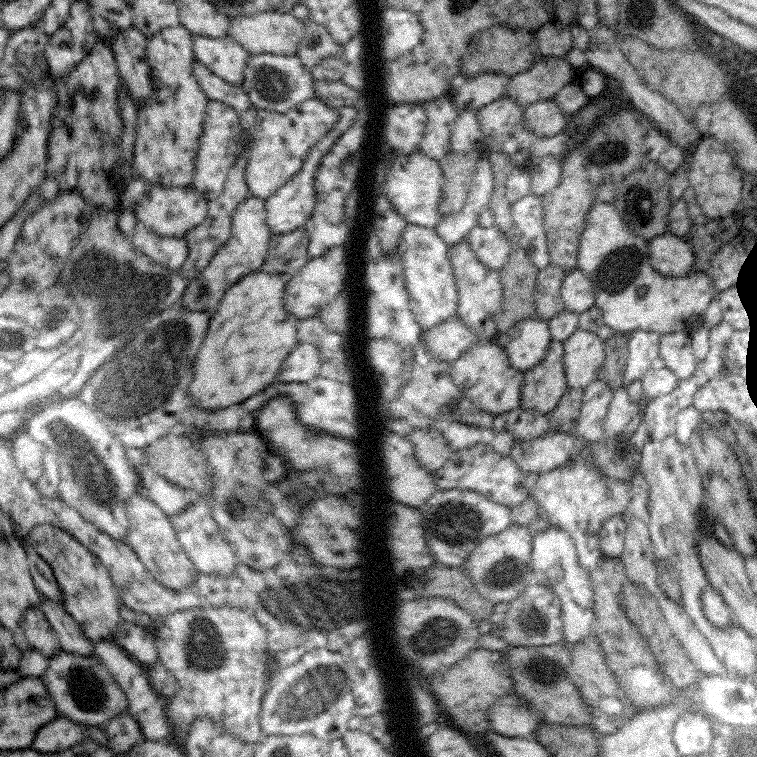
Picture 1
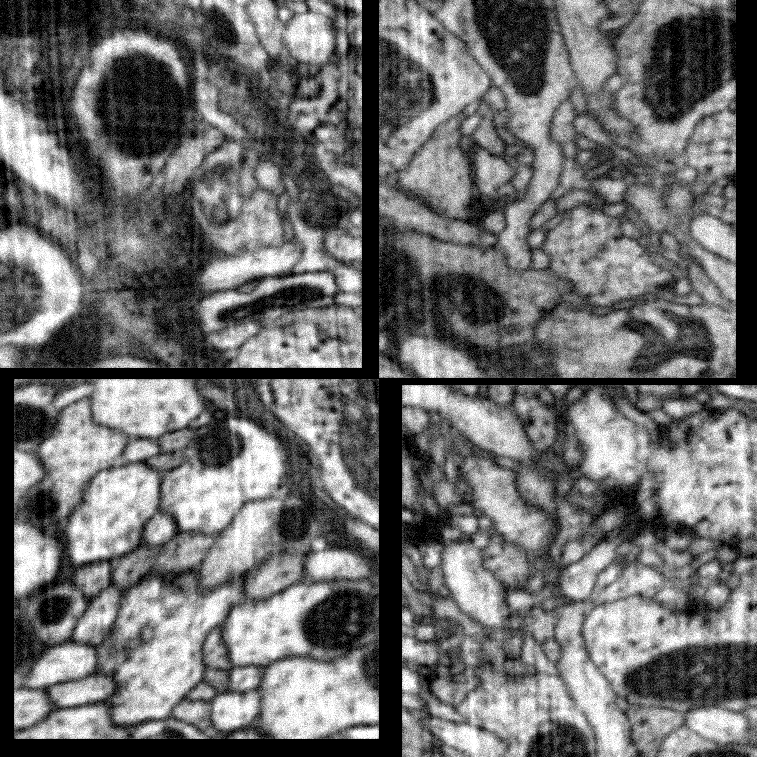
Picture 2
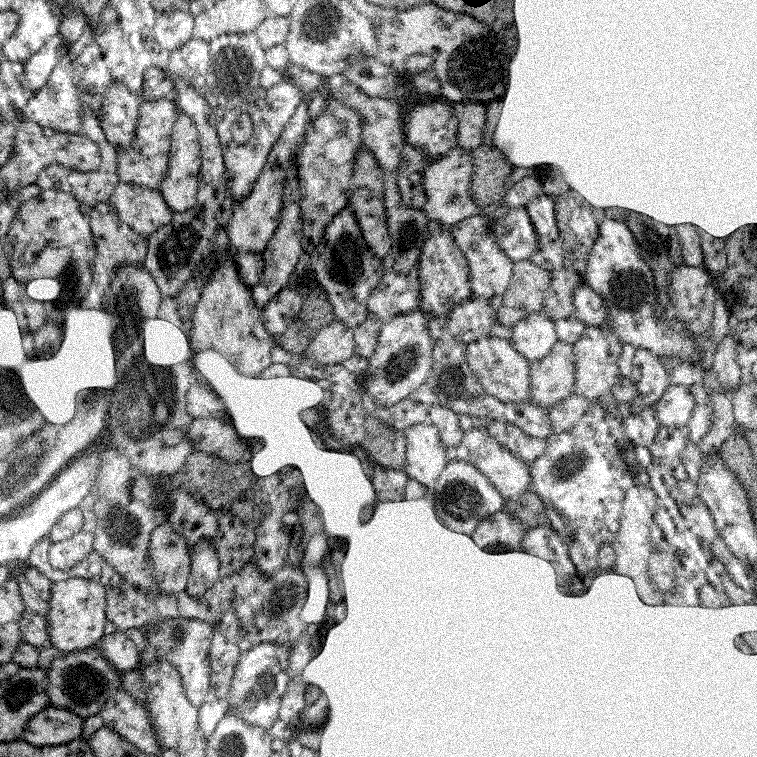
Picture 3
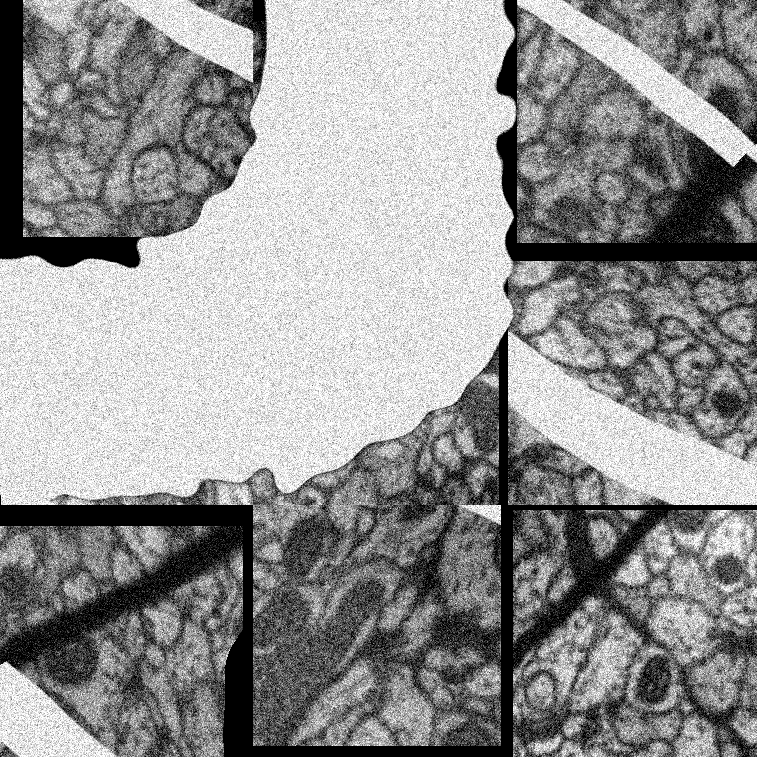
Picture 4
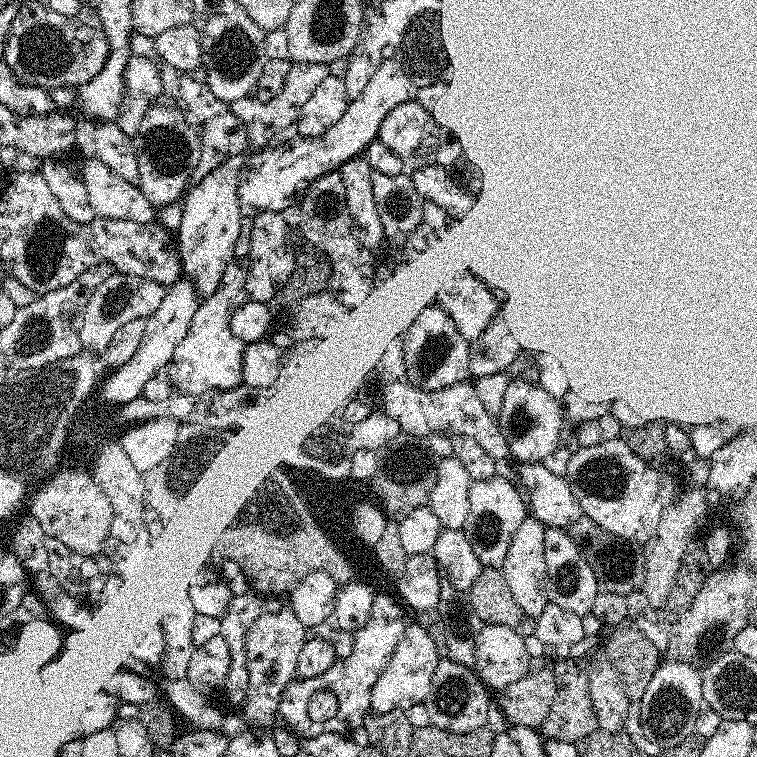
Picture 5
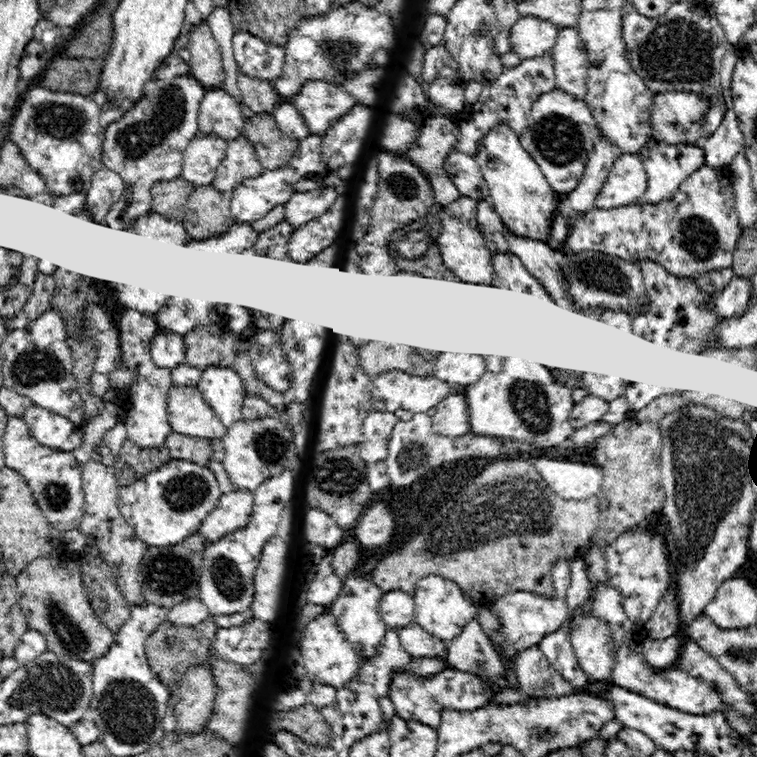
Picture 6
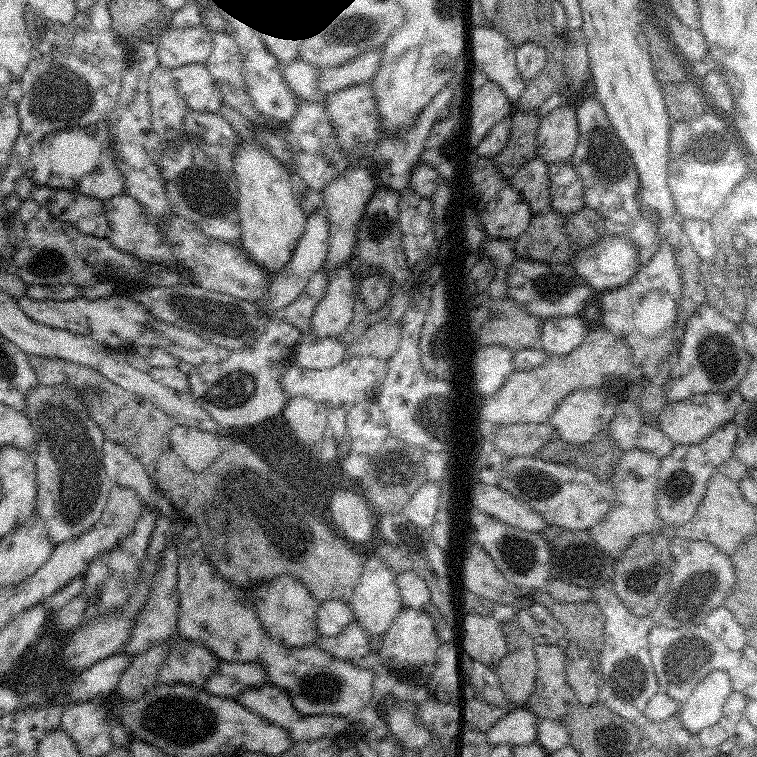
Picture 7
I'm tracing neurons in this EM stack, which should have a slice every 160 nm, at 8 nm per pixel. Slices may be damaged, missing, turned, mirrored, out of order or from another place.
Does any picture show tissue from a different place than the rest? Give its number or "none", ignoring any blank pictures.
2

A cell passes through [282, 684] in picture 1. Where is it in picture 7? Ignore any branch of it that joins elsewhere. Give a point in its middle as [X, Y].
[352, 645]

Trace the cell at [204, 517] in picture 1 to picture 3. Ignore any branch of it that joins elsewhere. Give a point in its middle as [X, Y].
[205, 574]

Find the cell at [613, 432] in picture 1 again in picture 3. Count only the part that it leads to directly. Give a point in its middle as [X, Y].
[684, 528]

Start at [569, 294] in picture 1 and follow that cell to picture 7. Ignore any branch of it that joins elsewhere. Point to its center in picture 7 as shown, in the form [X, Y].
[562, 335]

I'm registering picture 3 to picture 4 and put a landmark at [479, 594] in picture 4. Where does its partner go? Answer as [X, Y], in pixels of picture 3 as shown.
[234, 341]

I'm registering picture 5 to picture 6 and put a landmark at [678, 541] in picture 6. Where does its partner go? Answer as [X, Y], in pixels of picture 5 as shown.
[45, 506]

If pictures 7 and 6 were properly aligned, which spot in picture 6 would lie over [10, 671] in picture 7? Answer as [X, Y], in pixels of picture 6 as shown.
[704, 698]

